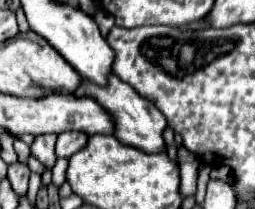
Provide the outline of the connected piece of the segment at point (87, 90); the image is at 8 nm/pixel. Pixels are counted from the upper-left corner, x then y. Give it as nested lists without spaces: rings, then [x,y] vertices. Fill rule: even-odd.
[[[110,76],[108,86],[100,88],[88,80],[82,82],[82,86],[76,90],[76,96],[94,96],[94,100],[98,100],[100,104],[104,104],[104,108],[112,114],[114,122],[116,122],[116,132],[114,136],[134,148],[140,148],[144,152],[166,152],[166,144],[164,144],[164,130],[166,130],[166,120],[164,114],[160,110],[156,110],[156,106],[152,106],[152,102],[148,102],[146,98],[142,98],[138,92],[134,92],[132,86],[126,86],[118,76]]]

